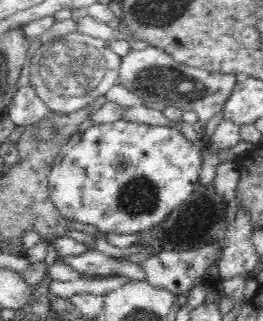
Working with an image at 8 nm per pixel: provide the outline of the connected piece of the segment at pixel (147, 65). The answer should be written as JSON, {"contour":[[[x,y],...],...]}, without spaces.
{"contour":[[[153,46],[139,50],[133,48],[126,54],[123,54],[123,57],[120,57],[118,74],[118,85],[125,87],[127,91],[131,91],[133,95],[145,99],[151,106],[160,106],[164,103],[166,106],[194,111],[198,115],[198,119],[203,127],[213,116],[224,109],[226,101],[231,93],[233,93],[233,89],[235,89],[235,85],[238,82],[235,74],[213,74],[195,67],[188,67],[188,65],[177,65],[162,49]]]}

